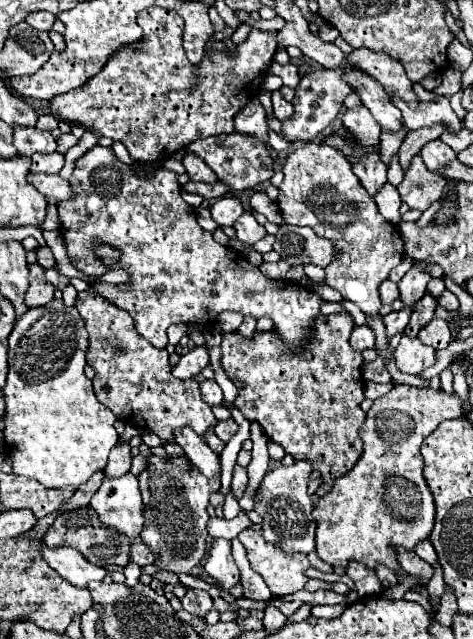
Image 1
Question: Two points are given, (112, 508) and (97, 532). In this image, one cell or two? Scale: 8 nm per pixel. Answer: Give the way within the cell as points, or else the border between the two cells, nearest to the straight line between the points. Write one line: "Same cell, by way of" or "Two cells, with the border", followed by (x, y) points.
Two cells, with the border (90, 504), (97, 512), (101, 523), (130, 537), (130, 562)

